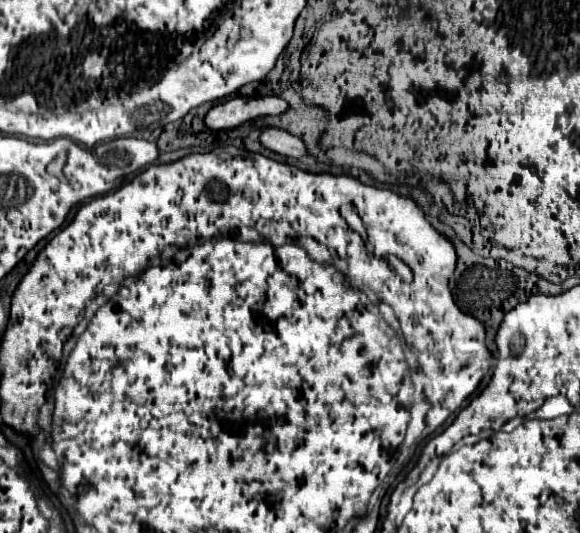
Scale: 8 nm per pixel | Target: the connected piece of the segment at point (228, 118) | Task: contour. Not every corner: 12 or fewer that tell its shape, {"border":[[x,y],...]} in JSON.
{"border":[[236,96],[204,118],[212,130],[234,128],[252,118],[282,114],[276,96]]}

